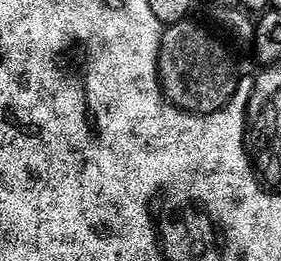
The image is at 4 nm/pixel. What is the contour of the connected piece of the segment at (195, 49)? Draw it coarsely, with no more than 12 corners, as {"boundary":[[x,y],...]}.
{"boundary":[[195,19],[160,39],[160,87],[209,117],[240,86],[220,37]]}

